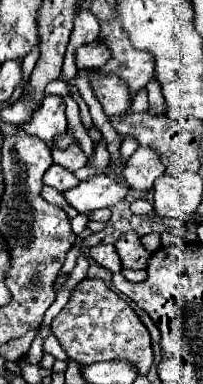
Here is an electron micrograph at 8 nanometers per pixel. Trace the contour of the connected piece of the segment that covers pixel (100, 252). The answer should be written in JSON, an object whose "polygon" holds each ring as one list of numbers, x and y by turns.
{"polygon":[[99,243,99,245,91,247,91,257,93,257,99,265,103,265,105,269,109,269,109,271,113,271,113,273,119,273,119,271,123,269,123,265,121,265,121,261,119,261,119,255,117,255,117,251,115,251,113,245,103,245,103,243]]}

